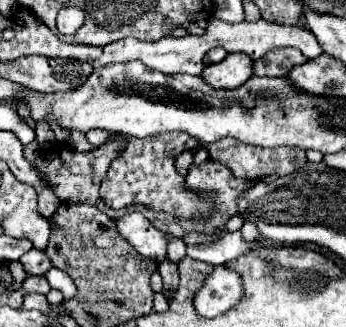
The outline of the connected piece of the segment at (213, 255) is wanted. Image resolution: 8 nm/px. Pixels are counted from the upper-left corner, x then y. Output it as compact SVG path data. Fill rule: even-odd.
M228 232L226 236L218 238L216 242L188 246L186 248L186 256L216 266L216 264L226 264L226 262L234 260L236 256L244 254L246 250L256 248L258 244L262 244L262 240L258 240L254 244L248 244L248 242L242 240L242 234L240 232Z

